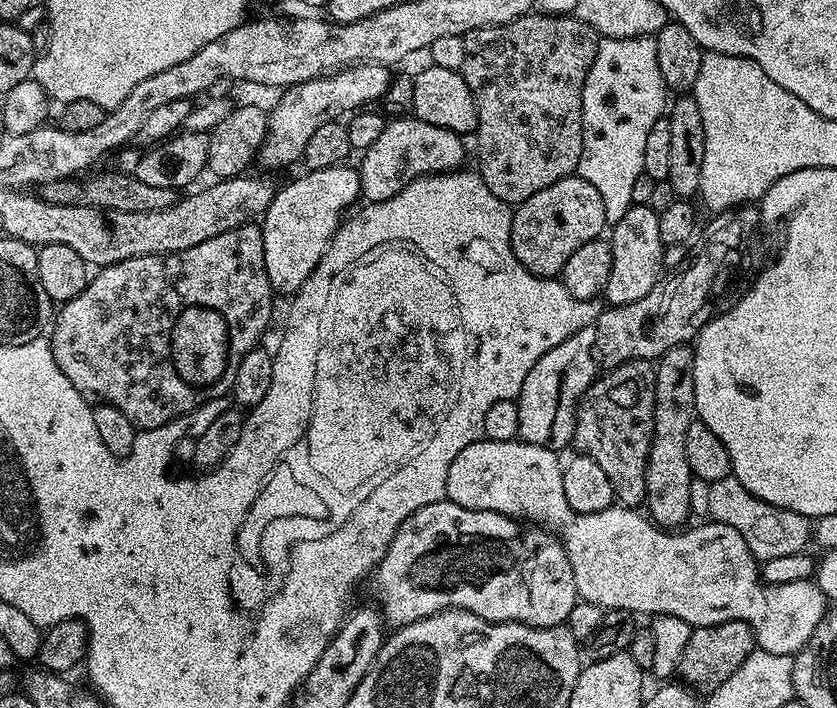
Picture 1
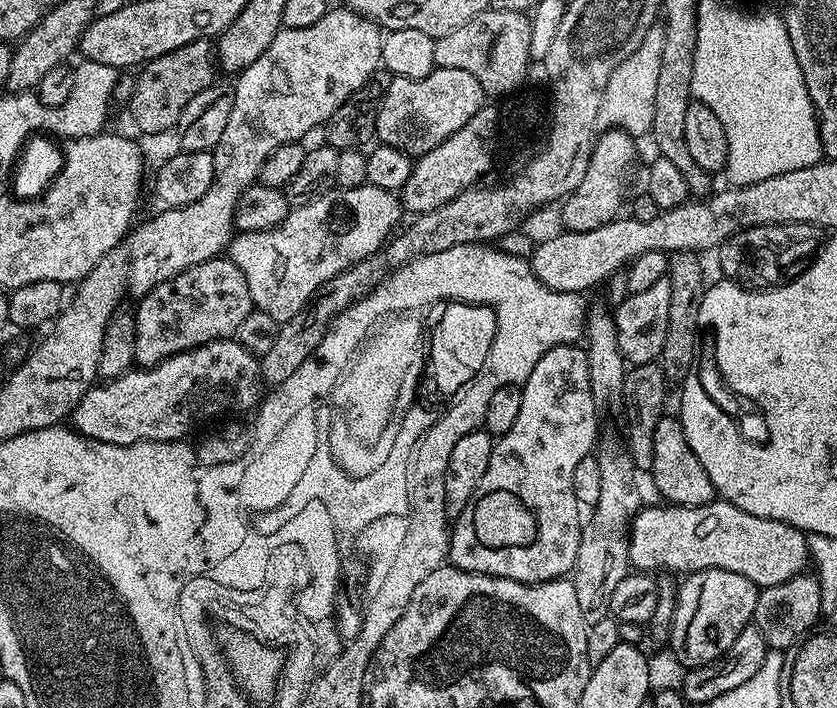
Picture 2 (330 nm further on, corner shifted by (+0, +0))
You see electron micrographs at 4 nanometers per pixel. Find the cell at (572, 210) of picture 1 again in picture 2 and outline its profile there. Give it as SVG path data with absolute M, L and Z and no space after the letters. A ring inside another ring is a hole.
M610 128L601 131L592 145L592 160L586 170L586 178L563 201L564 209L560 220L570 232L598 230L598 226L609 224L621 215L620 203L624 200L624 176L636 160L636 144L633 133L624 132L621 128Z

